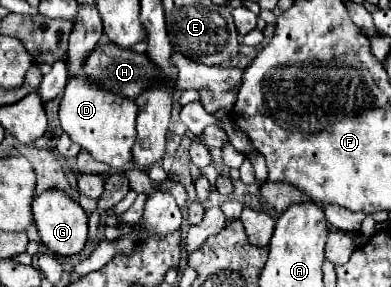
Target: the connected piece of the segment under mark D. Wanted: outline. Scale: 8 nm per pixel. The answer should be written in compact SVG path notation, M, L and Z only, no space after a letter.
M71 77L67 81L59 105L61 127L71 137L71 141L87 149L95 161L115 167L115 151L125 151L125 147L129 147L125 143L129 143L129 135L133 135L135 131L135 117L137 117L135 101L129 101L127 97L115 97L115 93L105 93L91 85L85 77Z

